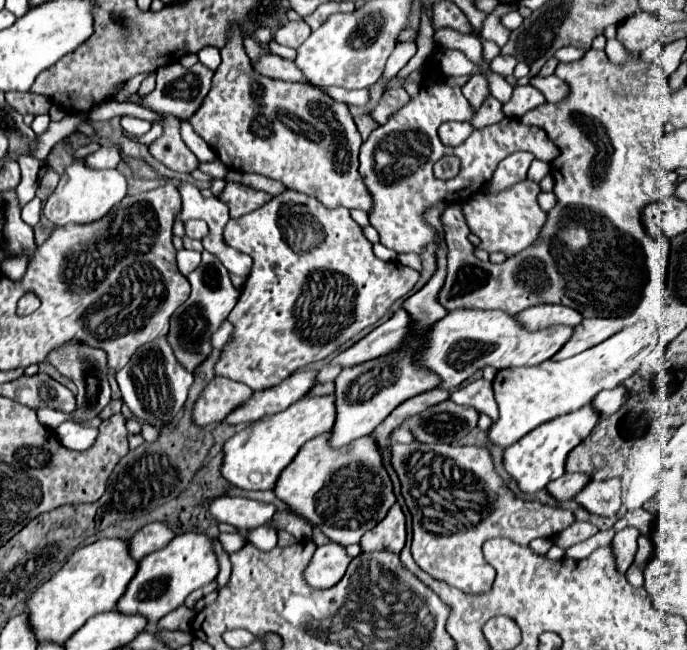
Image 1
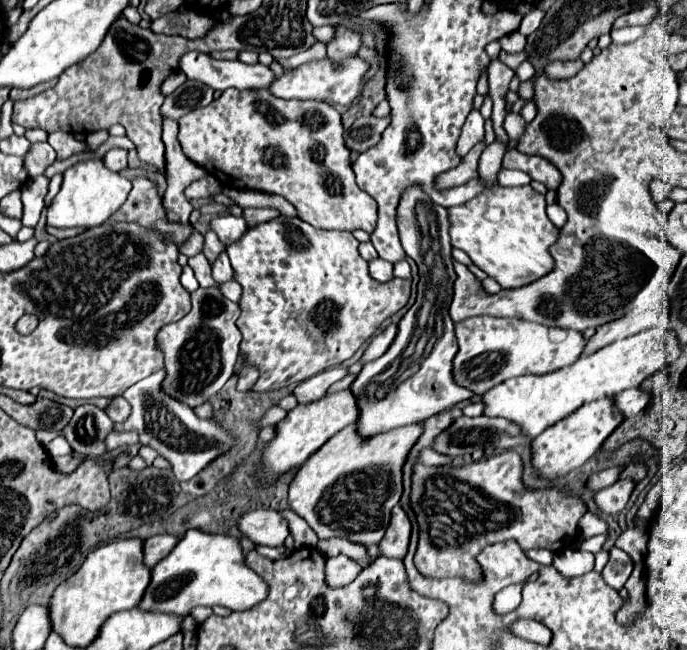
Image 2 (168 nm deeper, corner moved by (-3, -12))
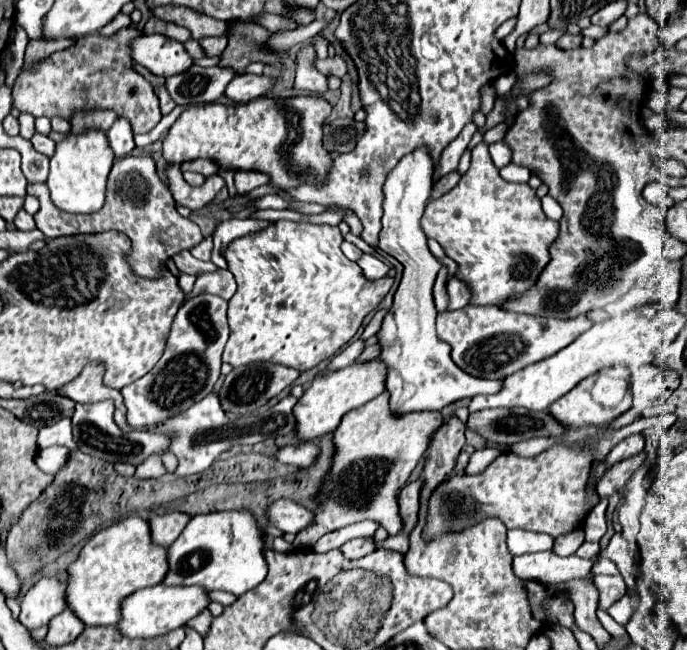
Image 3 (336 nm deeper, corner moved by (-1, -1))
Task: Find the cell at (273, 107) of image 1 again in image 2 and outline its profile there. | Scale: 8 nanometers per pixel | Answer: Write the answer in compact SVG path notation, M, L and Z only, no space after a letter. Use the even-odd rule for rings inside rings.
M237 88L225 90L209 106L195 108L179 120L179 140L183 152L195 164L213 174L223 186L279 194L287 198L295 206L297 214L315 228L349 232L361 228L371 234L377 224L377 202L357 188L351 168L351 152L345 148L343 134L345 128L339 112L327 102L283 100L271 92L241 92Z

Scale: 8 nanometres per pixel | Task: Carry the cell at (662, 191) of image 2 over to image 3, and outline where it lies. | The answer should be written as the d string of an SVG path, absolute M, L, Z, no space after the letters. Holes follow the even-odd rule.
M649 183L649 185L643 189L643 197L645 197L651 205L657 205L661 199L667 197L667 191L669 191L669 187L663 185L663 183Z

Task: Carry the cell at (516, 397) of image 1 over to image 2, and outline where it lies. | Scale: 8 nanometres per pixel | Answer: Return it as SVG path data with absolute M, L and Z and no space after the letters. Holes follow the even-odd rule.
M625 338L597 350L591 356L581 356L575 364L555 370L551 374L509 378L499 386L491 388L487 394L483 394L485 416L501 416L513 420L521 428L521 434L533 440L545 428L573 414L583 404L613 396L613 392L617 392L617 388L621 388L621 384L625 384L625 380L629 380L633 372L637 372L641 348L645 348L645 344L633 344L633 340Z

